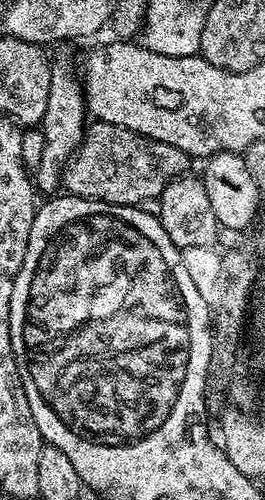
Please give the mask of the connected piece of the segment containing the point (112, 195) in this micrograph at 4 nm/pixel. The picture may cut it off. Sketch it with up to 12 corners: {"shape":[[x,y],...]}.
{"shape":[[87,124],[62,187],[131,207],[159,199],[189,155]]}

